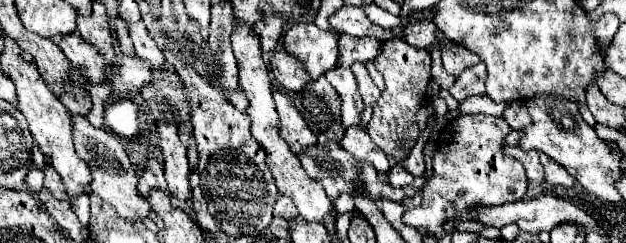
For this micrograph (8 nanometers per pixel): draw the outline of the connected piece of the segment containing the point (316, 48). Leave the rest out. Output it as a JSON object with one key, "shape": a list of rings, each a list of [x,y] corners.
{"shape":[[[310,21],[292,25],[284,35],[284,49],[304,63],[308,75],[318,79],[338,63],[338,39],[334,33],[318,29]]]}

